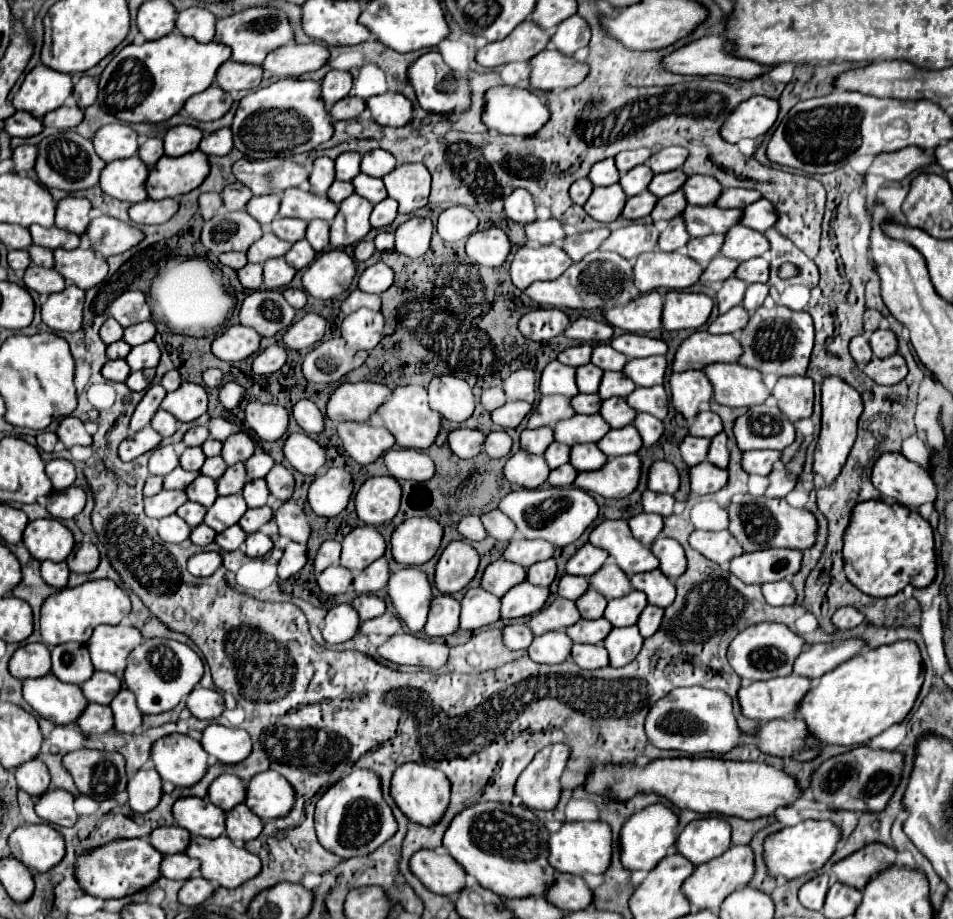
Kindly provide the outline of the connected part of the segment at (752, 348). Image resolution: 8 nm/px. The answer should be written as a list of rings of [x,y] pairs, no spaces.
[[[762,306],[752,312],[748,326],[740,334],[740,344],[744,348],[744,354],[738,360],[742,366],[756,368],[762,374],[772,372],[776,376],[804,376],[814,346],[812,318],[808,312],[794,312],[784,306]]]

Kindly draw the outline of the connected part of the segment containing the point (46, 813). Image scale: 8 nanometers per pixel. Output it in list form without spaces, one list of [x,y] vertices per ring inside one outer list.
[[[48,790],[36,800],[36,814],[52,826],[74,826],[78,814],[74,810],[74,796],[66,790]]]

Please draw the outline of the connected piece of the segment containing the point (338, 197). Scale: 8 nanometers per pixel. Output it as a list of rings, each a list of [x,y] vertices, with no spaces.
[[[336,180],[336,182],[330,186],[330,190],[328,190],[328,198],[330,198],[332,202],[336,202],[336,204],[340,204],[342,200],[346,200],[350,194],[354,194],[352,182],[340,182],[340,180]]]

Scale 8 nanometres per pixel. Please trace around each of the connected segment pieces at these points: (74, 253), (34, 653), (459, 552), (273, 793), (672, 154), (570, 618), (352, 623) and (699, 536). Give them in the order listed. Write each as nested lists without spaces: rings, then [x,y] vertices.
[[[92,242],[91,247],[87,250],[82,250],[82,248],[76,248],[76,250],[60,250],[58,248],[58,250],[54,250],[54,258],[56,258],[56,266],[54,268],[66,278],[66,282],[76,284],[82,290],[88,290],[88,288],[100,284],[109,272],[107,258],[104,258],[100,252],[96,252],[92,248]]]
[[[42,642],[18,648],[10,660],[10,674],[18,680],[42,678],[44,674],[50,674],[50,652]]]
[[[464,540],[450,542],[436,564],[434,584],[442,594],[464,590],[478,572],[480,554]]]
[[[268,770],[256,774],[248,784],[246,806],[264,822],[268,822],[288,816],[294,806],[294,796],[296,790],[284,776]]]
[[[670,146],[670,148],[658,150],[656,154],[652,154],[650,160],[648,160],[648,166],[652,168],[654,174],[662,174],[662,172],[670,172],[670,170],[682,168],[686,158],[688,158],[688,150],[686,148]]]
[[[558,598],[552,604],[544,606],[540,612],[536,612],[528,626],[534,632],[534,636],[546,634],[546,632],[554,632],[554,630],[566,630],[568,626],[576,624],[582,616],[576,610],[576,604],[572,600],[564,600]]]
[[[338,604],[328,612],[322,636],[328,644],[342,644],[352,640],[358,634],[358,628],[360,628],[360,616],[356,614],[356,610],[350,604]]]
[[[694,530],[690,534],[690,546],[720,566],[726,566],[730,564],[732,558],[744,554],[742,546],[736,542],[736,538],[732,538],[728,530],[722,532]]]

